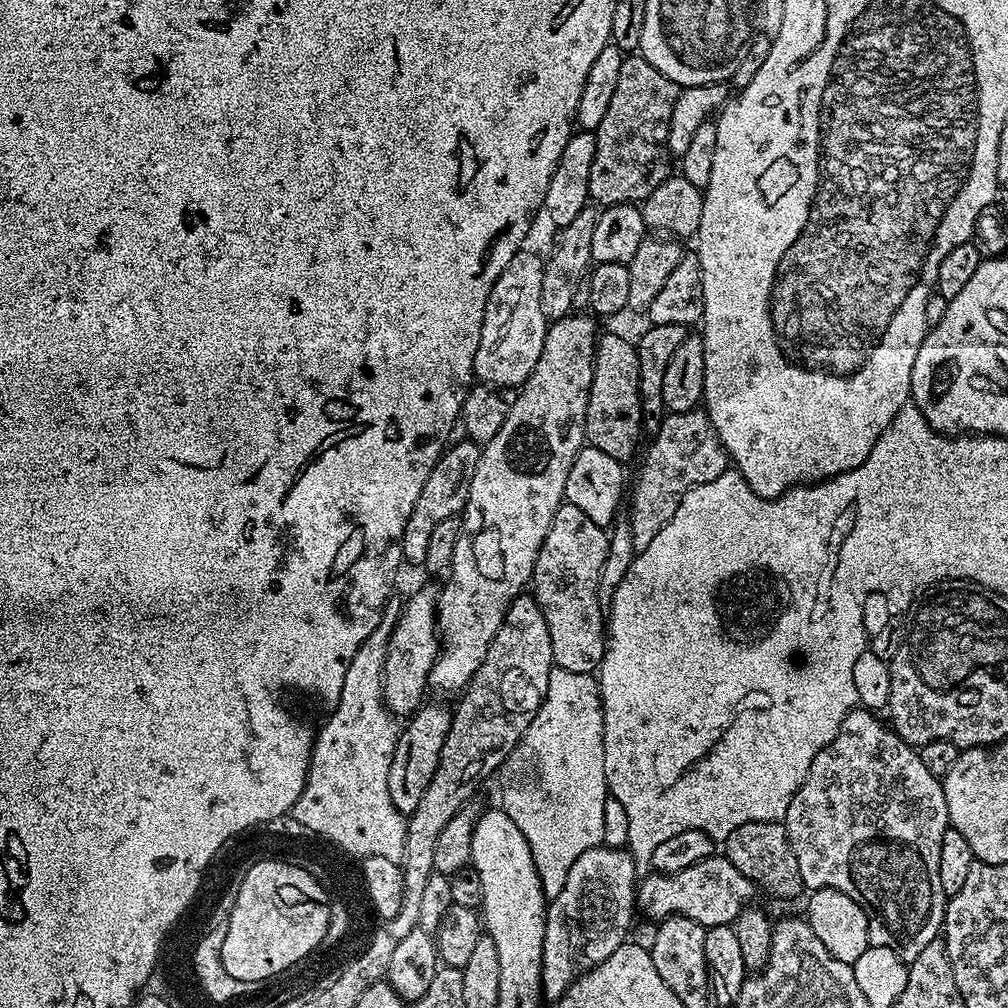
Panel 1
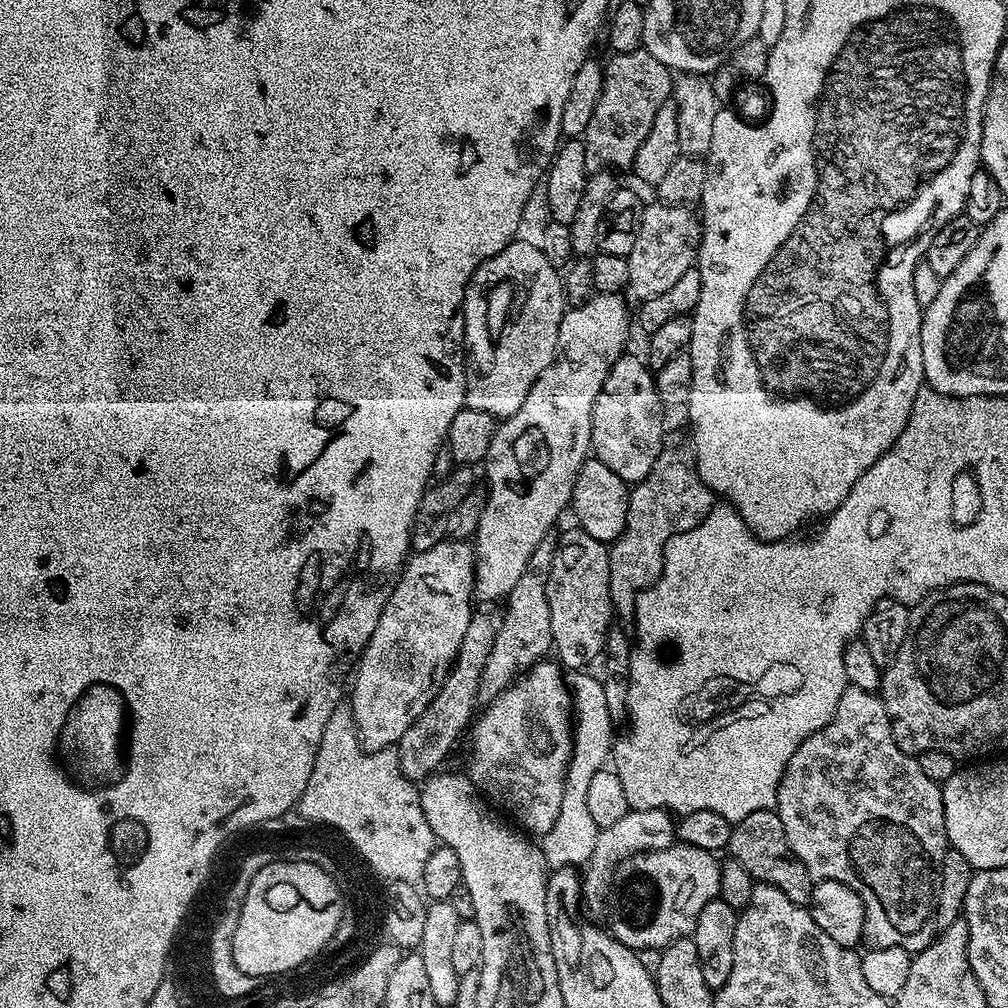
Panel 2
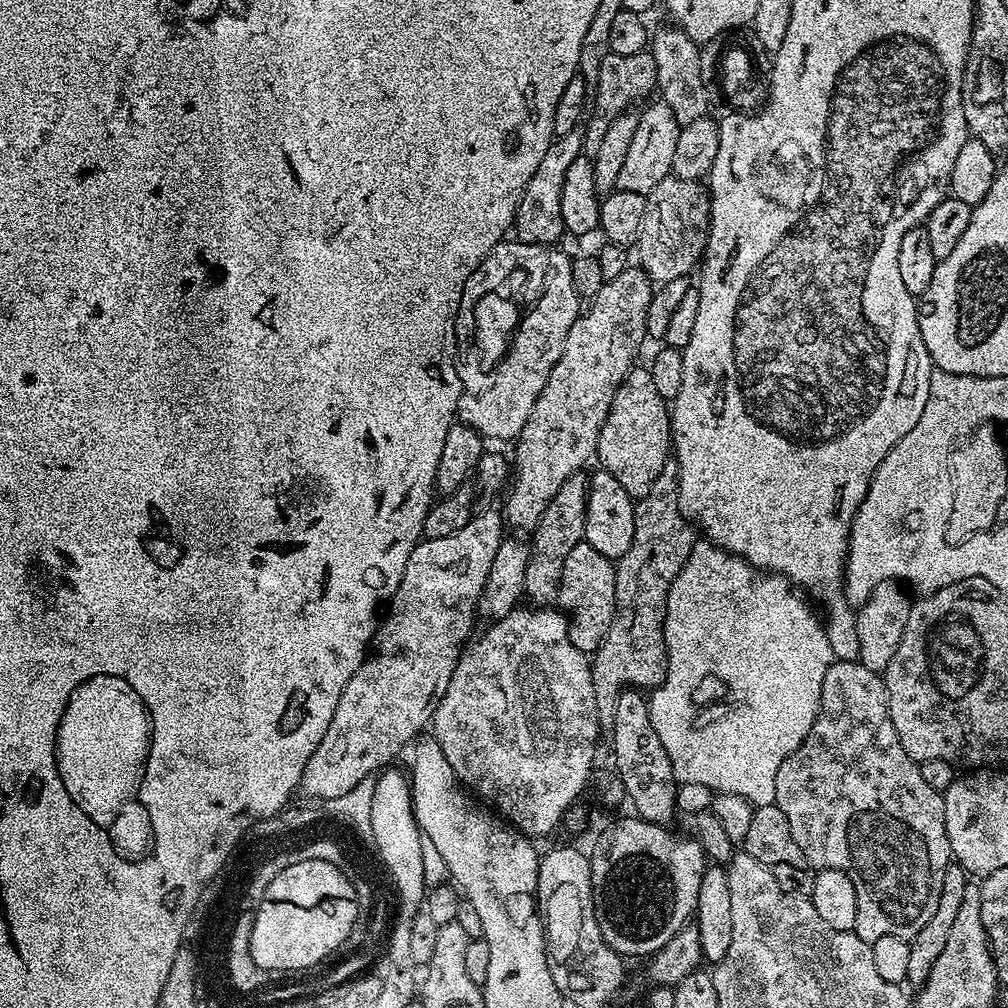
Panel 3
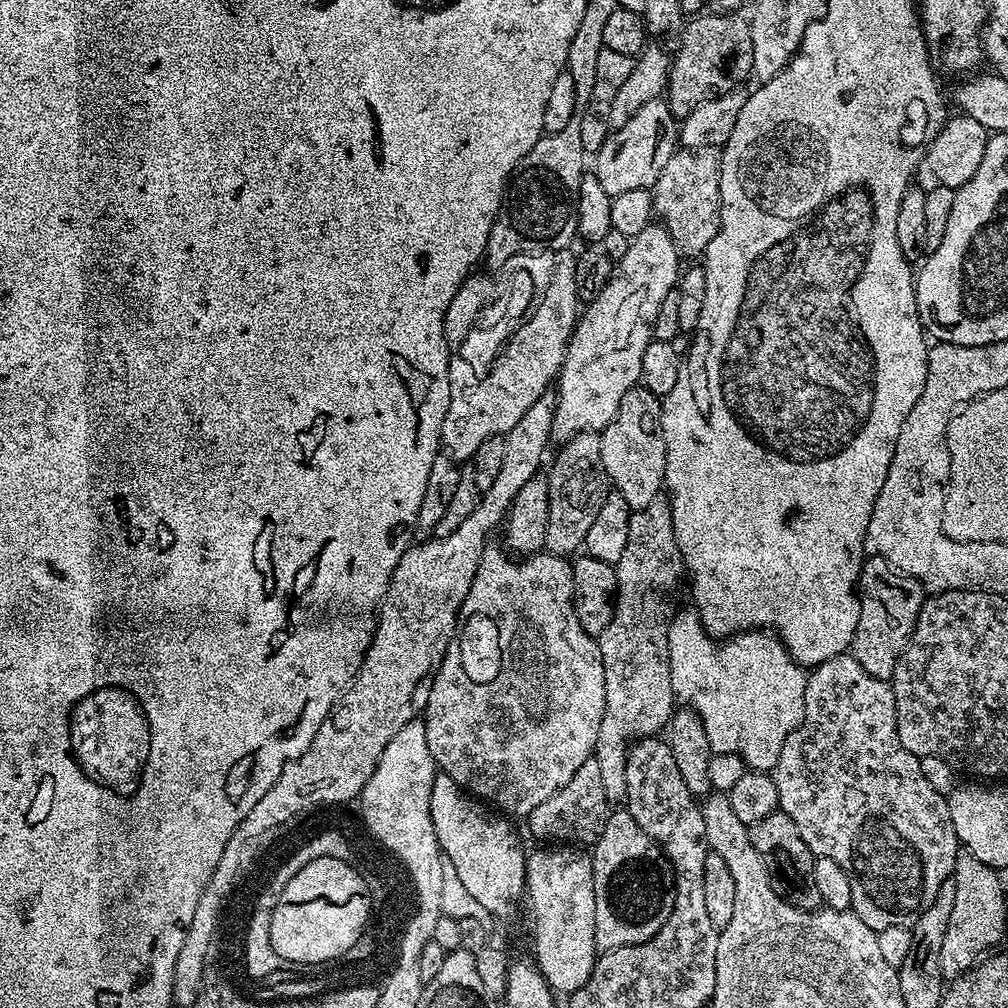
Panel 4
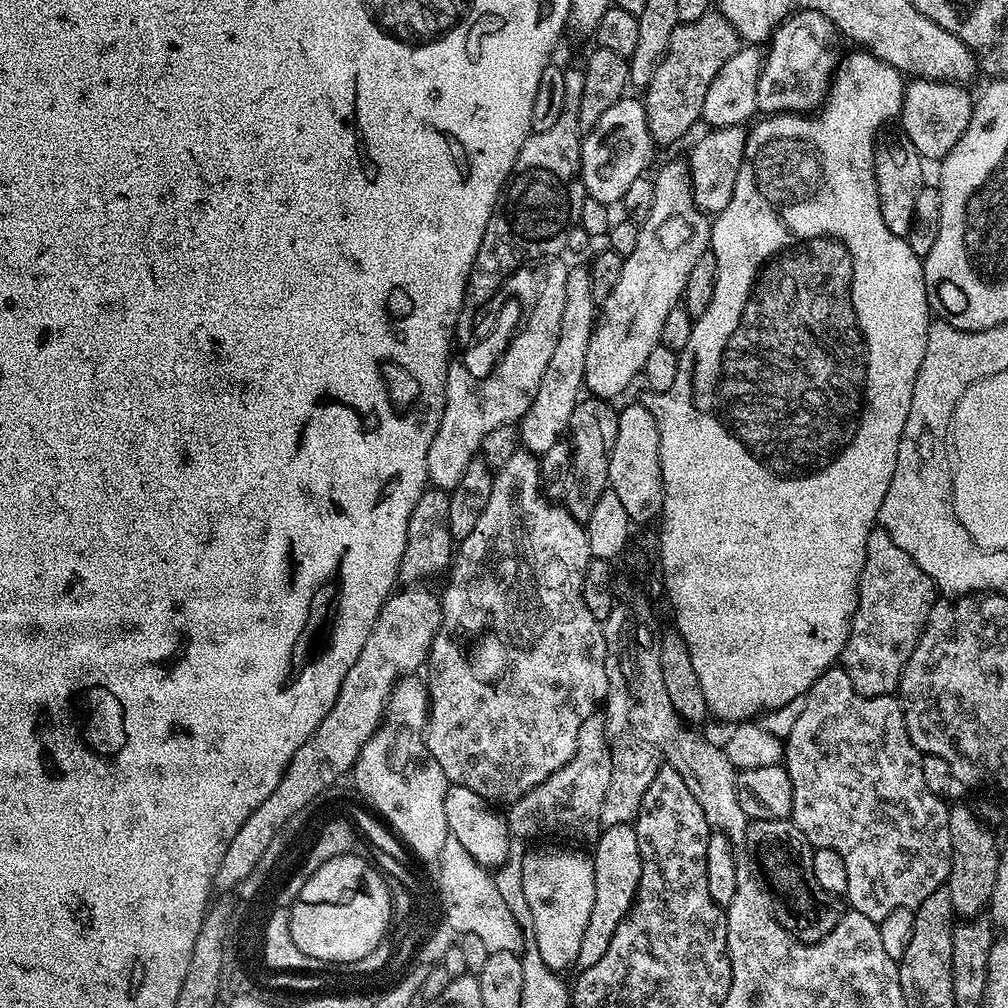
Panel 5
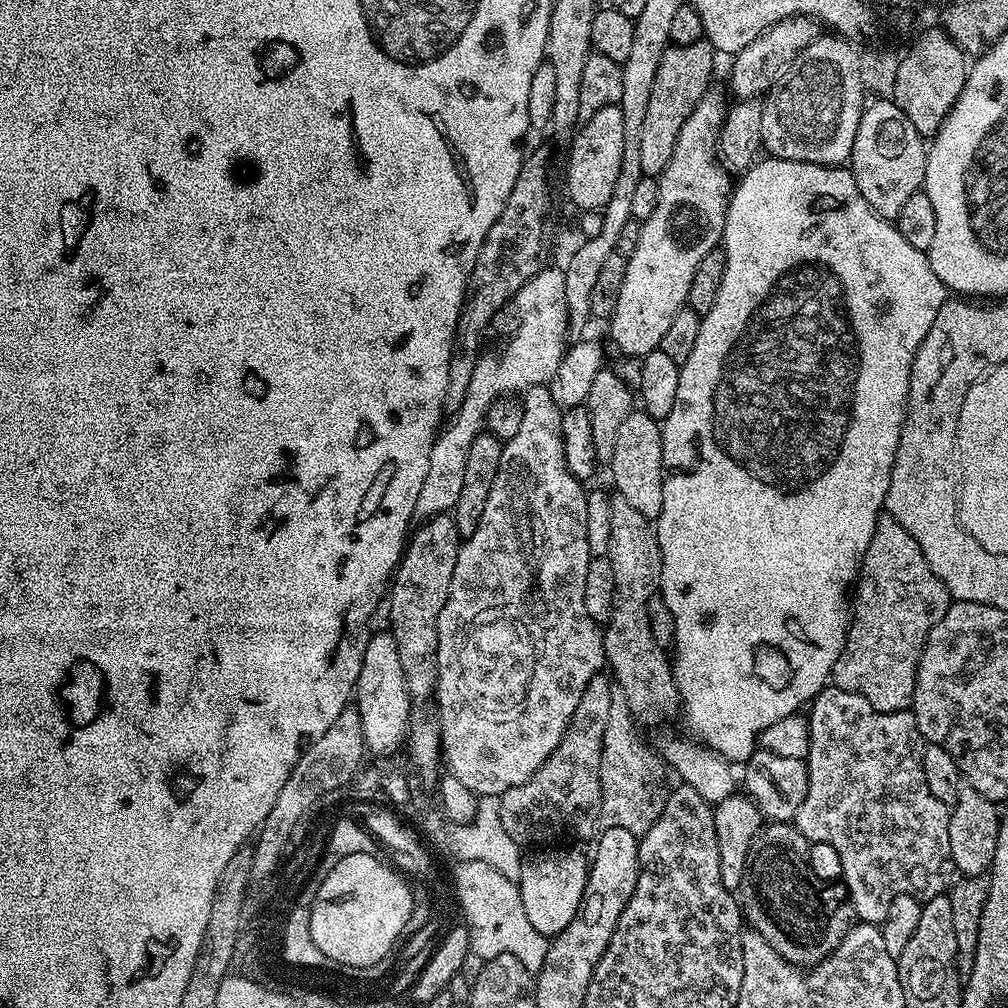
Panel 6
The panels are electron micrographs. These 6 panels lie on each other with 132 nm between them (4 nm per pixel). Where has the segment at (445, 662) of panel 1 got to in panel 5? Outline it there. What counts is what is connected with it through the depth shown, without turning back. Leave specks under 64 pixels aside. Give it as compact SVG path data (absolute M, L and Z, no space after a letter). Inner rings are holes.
M683 159L672 160L658 168L655 169L656 176L652 180L654 206L646 217L646 222L638 225L638 246L634 246L634 254L623 257L624 265L618 274L618 282L614 283L612 293L599 309L596 329L592 332L590 346L586 350L584 388L593 396L620 396L631 386L632 379L635 376L637 379L643 373L650 350L654 350L654 346L660 343L666 314L670 314L670 310L681 303L686 278L690 278L694 262L698 262L698 258L702 258L702 254L710 248L712 225L709 217L694 202L687 163Z

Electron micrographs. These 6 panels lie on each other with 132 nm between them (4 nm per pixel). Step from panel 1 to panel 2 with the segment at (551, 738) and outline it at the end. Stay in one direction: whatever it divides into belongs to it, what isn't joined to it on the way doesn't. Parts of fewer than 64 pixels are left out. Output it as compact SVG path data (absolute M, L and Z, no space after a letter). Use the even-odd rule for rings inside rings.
M576 670L567 677L572 694L574 713L574 731L572 734L572 757L568 763L568 773L562 794L562 810L558 810L558 822L542 838L544 861L549 869L576 868L587 865L590 854L594 854L594 842L600 829L596 827L590 815L590 806L586 806L586 794L590 790L590 781L600 768L609 763L612 754L614 735L612 720L606 706L603 682L599 675L591 676L591 671Z

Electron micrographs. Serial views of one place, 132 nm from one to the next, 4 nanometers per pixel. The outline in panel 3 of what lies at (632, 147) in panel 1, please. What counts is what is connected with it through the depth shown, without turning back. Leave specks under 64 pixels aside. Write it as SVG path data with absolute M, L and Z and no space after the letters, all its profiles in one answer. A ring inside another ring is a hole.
M645 50L638 54L614 54L608 51L606 58L602 58L602 66L598 66L598 82L594 86L590 111L582 128L583 155L591 158L598 154L598 146L602 146L602 137L606 134L610 122L614 122L614 118L618 118L623 112L629 111L635 100L647 101L647 96L657 91L657 78L658 66L654 66L651 51Z

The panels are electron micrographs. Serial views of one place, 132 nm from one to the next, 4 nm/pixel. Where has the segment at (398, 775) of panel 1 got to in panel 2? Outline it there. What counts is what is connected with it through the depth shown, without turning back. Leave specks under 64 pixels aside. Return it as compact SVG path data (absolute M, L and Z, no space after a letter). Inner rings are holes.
M480 607L472 613L470 626L466 626L466 634L462 638L462 646L458 646L456 660L448 669L448 677L441 682L438 694L434 694L430 706L426 706L426 710L418 714L414 726L410 726L410 730L406 730L406 734L402 734L400 739L398 751L402 774L406 774L406 778L413 782L427 780L443 765L440 763L451 754L456 739L463 732L465 735L473 721L472 707L478 704L482 670L486 670L486 658L490 658L490 650L494 650L494 638L498 638L498 630L502 630L504 617L499 607Z

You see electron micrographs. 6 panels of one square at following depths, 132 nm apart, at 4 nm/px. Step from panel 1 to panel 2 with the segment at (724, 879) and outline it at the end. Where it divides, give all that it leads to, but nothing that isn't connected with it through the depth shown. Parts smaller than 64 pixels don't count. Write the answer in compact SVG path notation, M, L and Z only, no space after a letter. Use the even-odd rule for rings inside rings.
M679 842L662 850L636 852L628 856L620 861L620 865L616 868L610 903L606 908L609 924L607 927L611 935L615 936L620 944L633 950L641 950L640 948L663 950L674 940L691 937L694 926L698 922L698 914L702 914L702 906L706 906L706 902L717 899L720 895L720 868L721 861L713 853L702 850L698 846Z

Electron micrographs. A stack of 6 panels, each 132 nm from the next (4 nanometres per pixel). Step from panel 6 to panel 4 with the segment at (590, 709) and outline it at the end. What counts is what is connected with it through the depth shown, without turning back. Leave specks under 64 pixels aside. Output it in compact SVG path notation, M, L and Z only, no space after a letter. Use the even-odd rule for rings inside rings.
M596 759L582 762L578 770L574 770L574 778L558 790L558 794L550 794L546 802L534 806L534 810L526 818L528 828L540 842L555 842L560 846L591 846L602 838L602 829L608 821L610 801L606 798L606 790L602 786L602 773Z

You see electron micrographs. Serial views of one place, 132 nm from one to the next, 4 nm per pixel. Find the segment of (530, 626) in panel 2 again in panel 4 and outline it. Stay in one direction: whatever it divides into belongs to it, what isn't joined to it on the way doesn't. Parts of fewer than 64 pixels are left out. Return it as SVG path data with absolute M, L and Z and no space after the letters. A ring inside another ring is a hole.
M579 432L559 445L560 453L552 460L552 469L546 472L548 489L550 490L550 522L546 522L546 542L544 548L554 556L571 557L579 553L584 546L584 539L594 523L598 510L602 510L602 502L608 497L610 481L606 474L606 466L602 466L602 442L595 432Z

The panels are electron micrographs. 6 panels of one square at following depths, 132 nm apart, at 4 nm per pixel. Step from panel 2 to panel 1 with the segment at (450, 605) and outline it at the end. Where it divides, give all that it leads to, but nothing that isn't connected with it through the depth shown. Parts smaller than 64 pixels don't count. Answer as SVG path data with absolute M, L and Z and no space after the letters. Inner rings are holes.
M424 588L421 592L414 593L408 601L403 601L400 616L396 620L396 625L392 627L384 659L383 697L385 707L397 717L411 717L425 699L424 688L429 687L428 676L432 673L437 656L440 655L437 611L437 589Z

